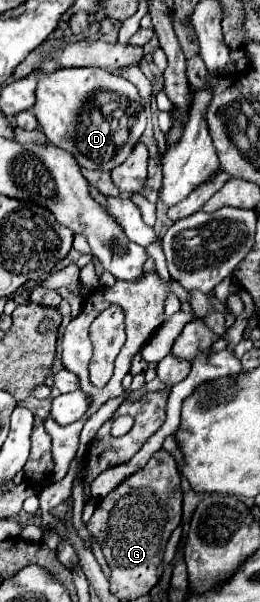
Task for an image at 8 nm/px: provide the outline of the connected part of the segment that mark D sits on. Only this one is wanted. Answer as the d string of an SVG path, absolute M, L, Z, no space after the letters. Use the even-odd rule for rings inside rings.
M64 67L50 75L42 73L36 85L34 117L38 119L46 139L72 153L80 167L106 171L112 171L130 155L130 149L146 127L144 101L140 99L138 89L128 79L96 67ZM90 95L116 95L112 97L116 103L108 101L108 107L102 105L102 109L94 103L92 109L84 111Z

